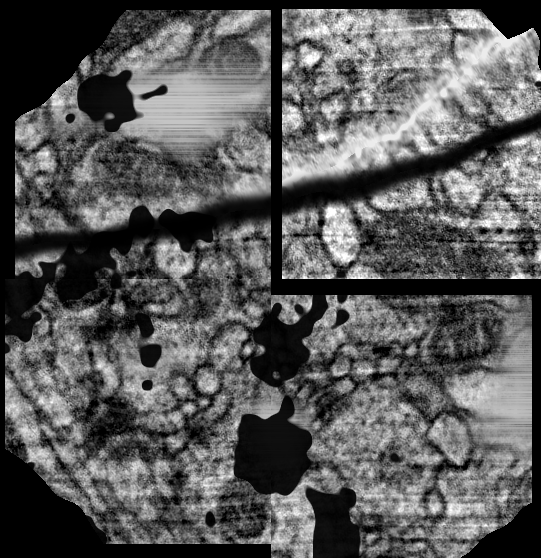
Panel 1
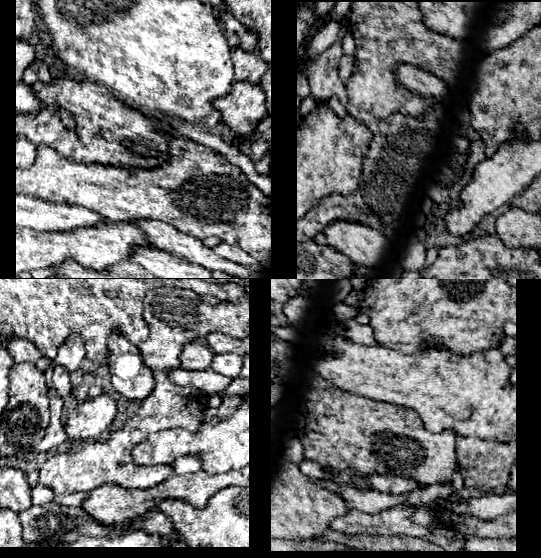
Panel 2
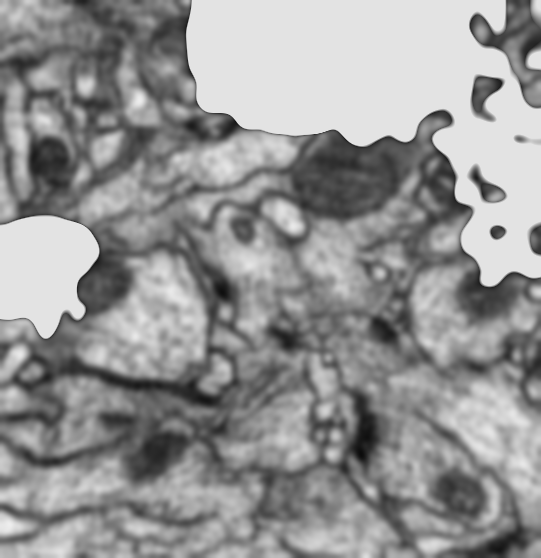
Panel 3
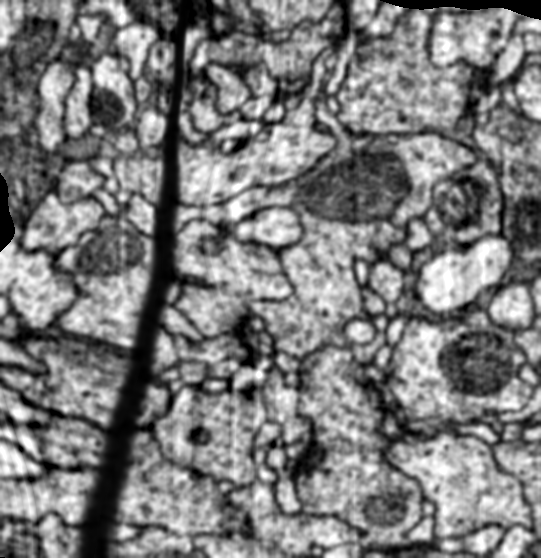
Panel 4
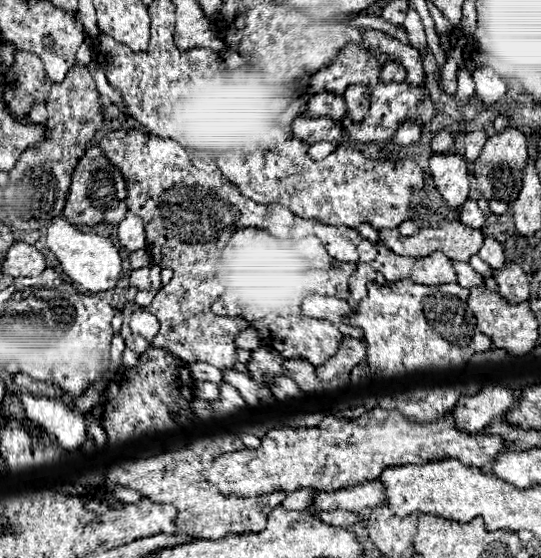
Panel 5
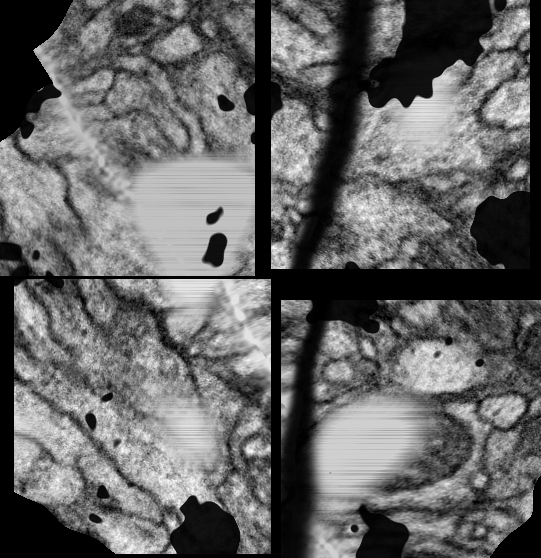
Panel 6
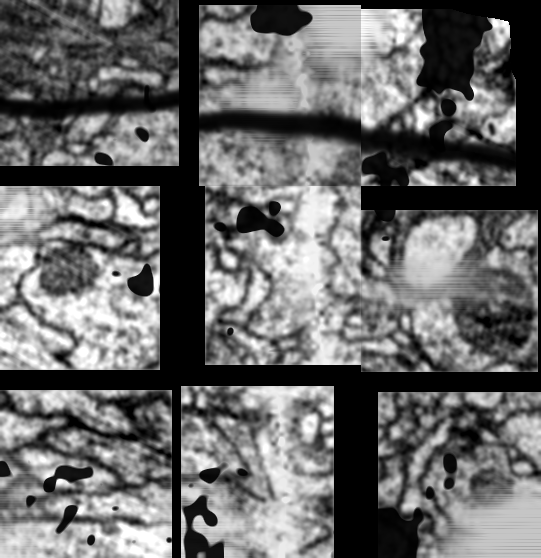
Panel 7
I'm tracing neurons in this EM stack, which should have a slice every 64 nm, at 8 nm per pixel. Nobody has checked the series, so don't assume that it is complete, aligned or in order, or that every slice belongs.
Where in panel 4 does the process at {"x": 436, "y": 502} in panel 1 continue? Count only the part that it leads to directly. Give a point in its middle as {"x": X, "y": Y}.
{"x": 528, "y": 375}

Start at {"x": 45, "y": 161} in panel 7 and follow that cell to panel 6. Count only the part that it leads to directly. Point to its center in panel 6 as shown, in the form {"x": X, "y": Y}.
{"x": 138, "y": 65}

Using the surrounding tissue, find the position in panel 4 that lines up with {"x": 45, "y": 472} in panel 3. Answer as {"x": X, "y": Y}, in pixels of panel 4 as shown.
{"x": 50, "y": 420}

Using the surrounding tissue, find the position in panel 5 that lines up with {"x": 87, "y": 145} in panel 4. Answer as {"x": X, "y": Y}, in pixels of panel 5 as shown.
{"x": 509, "y": 233}

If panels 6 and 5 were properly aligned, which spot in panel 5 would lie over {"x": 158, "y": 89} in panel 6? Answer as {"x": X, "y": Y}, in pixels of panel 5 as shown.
{"x": 443, "y": 227}

